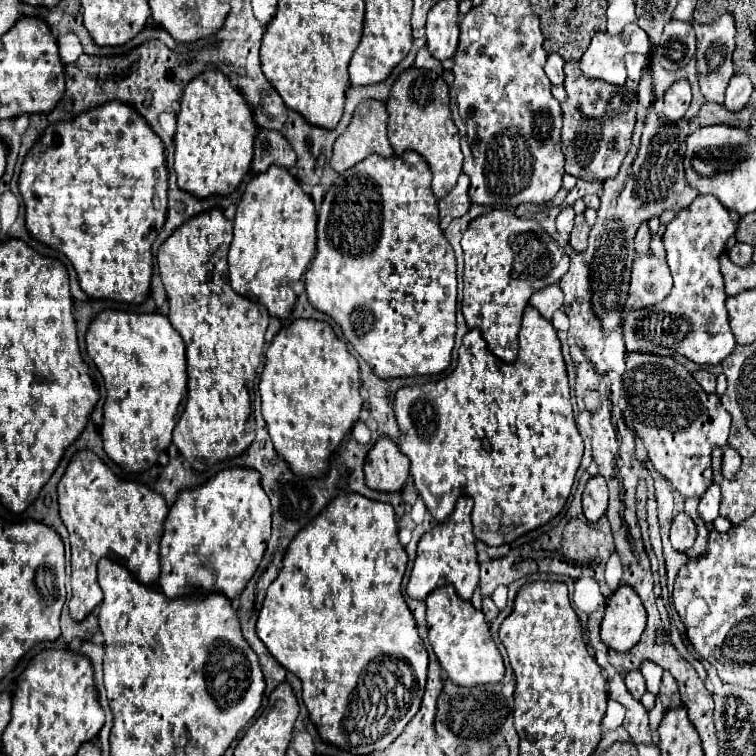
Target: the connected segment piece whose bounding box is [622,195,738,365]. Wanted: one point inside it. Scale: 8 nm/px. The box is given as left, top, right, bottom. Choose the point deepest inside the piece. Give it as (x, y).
(692, 321)

